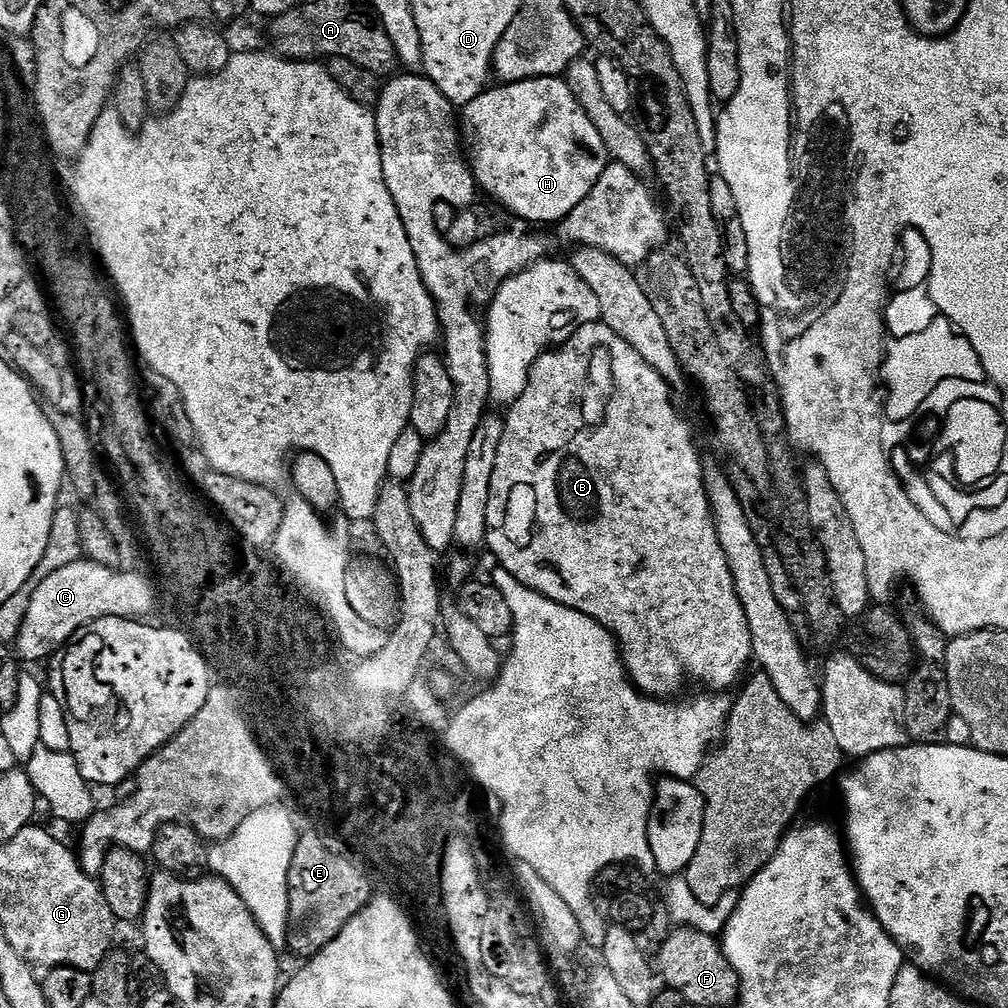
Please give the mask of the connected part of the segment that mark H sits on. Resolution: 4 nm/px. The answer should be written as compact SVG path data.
M539 76L533 80L523 80L513 84L501 83L496 87L500 88L489 87L481 92L478 98L474 98L462 108L462 144L465 149L472 148L472 156L470 152L472 175L475 176L477 185L483 191L485 188L502 207L509 208L518 219L529 220L532 224L553 223L552 225L555 225L557 222L565 220L574 210L574 206L578 206L578 202L582 202L582 198L586 198L586 194L590 194L590 190L594 190L598 178L602 178L602 174L607 170L610 157L602 142L602 134L598 134L598 130L594 126L594 122L590 122L586 110L582 110L578 98L570 90L567 79L555 76Z

